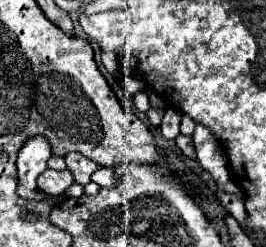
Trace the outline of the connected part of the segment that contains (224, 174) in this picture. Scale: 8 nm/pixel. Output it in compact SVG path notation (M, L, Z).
M196 124L194 134L192 134L192 140L194 140L198 164L214 178L214 182L218 184L218 188L220 188L222 192L226 192L226 194L240 196L240 200L246 202L246 194L242 194L242 190L234 184L234 180L232 180L232 176L230 176L230 170L228 170L228 164L226 164L224 156L220 154L218 140L216 140L214 134L208 130L208 126Z

